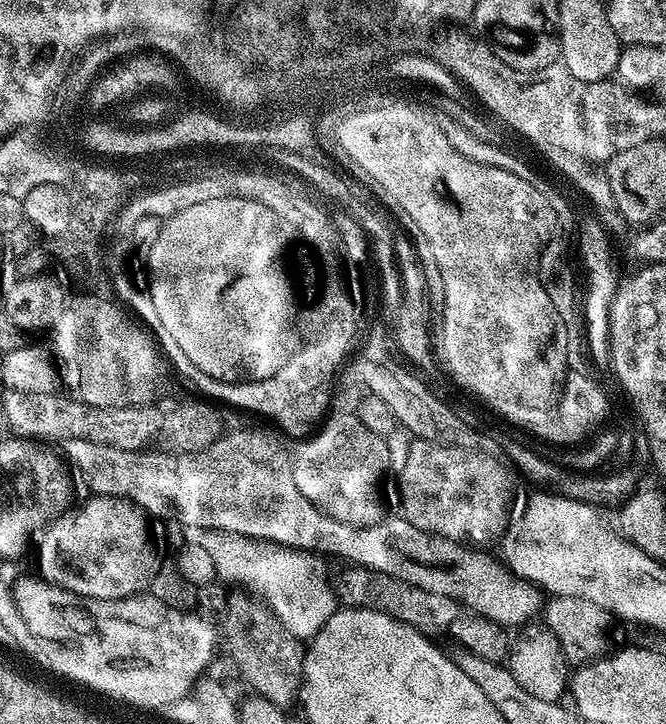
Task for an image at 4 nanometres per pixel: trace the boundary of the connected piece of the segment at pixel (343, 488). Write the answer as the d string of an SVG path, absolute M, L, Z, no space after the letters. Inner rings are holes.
M340 412L337 416L329 415L319 425L318 431L307 437L304 444L296 452L296 457L290 463L292 481L297 491L311 502L313 507L319 508L330 518L353 526L367 526L377 524L382 519L380 512L380 475L384 468L389 467L388 445L385 437L366 430L361 422L351 412Z

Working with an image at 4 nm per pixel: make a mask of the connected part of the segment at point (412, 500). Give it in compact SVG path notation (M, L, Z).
M413 439L410 450L406 454L406 462L398 469L401 508L399 511L404 519L431 536L453 540L463 546L495 545L507 532L510 523L508 503L512 500L512 484L508 481L509 469L505 461L495 460L494 457L480 451Z

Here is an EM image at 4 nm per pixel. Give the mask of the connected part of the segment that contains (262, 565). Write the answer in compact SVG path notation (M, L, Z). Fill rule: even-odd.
M212 532L210 538L212 544L207 545L207 550L210 562L214 562L217 581L237 584L240 587L237 589L259 598L280 627L301 642L311 641L318 630L326 626L334 605L327 590L316 581L316 568L309 553L233 532Z

